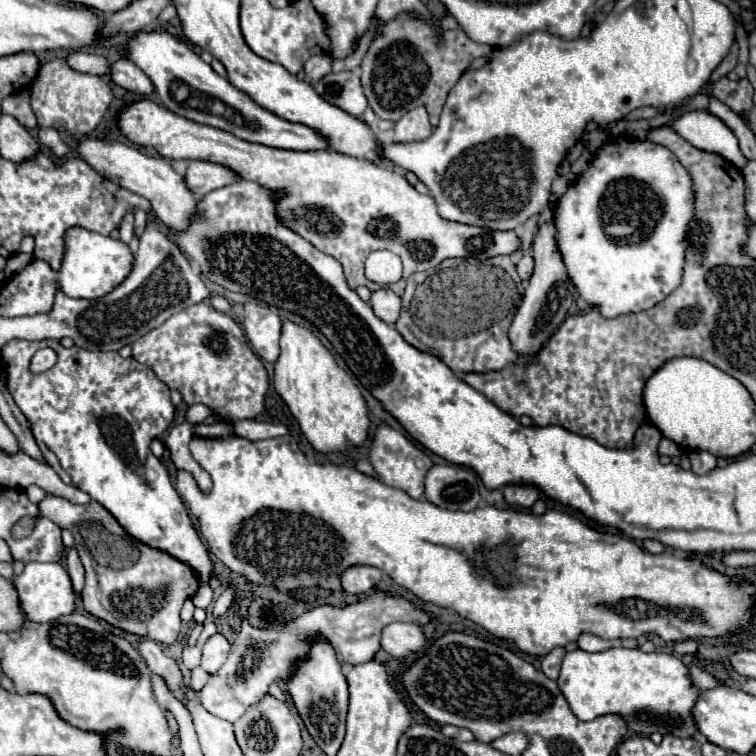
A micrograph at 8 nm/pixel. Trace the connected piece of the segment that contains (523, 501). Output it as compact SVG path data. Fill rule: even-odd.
M505 486L503 488L505 502L515 508L531 508L539 498L537 488L533 486Z

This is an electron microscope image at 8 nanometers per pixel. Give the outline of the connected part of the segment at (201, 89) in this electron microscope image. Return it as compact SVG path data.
M163 30L139 32L137 36L129 38L125 42L125 54L151 78L155 92L159 94L165 108L169 108L177 116L231 132L241 140L271 148L283 148L295 152L315 152L329 148L327 138L321 136L317 130L305 124L283 120L277 114L261 108L257 102L251 100L251 96L235 88L227 78L221 78L187 44L179 42L175 36Z

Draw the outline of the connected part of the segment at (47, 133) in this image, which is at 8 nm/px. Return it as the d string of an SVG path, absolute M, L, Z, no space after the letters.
M37 128L37 138L39 142L49 148L57 158L65 158L69 154L69 144L65 144L65 140L61 138L61 134L55 128Z

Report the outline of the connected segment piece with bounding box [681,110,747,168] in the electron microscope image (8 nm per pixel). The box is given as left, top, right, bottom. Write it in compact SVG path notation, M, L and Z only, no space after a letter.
M695 110L681 116L681 136L695 148L705 152L715 152L735 164L745 166L747 158L741 154L737 138L733 132L707 110Z

